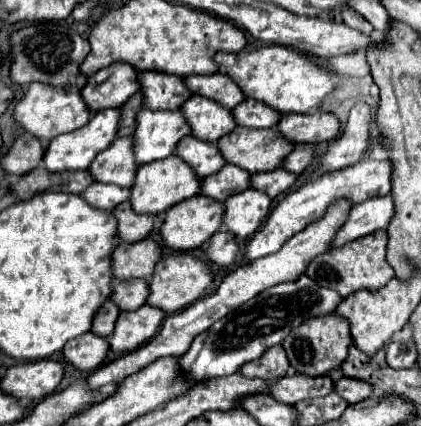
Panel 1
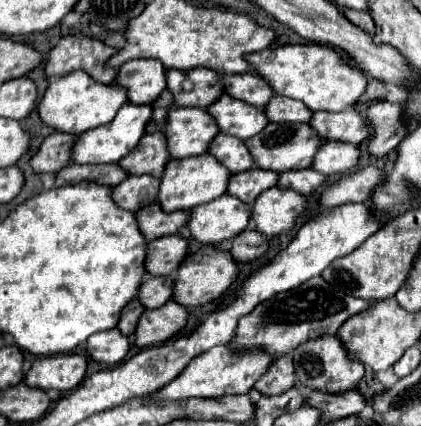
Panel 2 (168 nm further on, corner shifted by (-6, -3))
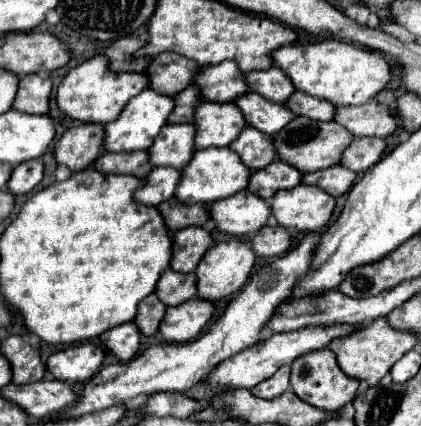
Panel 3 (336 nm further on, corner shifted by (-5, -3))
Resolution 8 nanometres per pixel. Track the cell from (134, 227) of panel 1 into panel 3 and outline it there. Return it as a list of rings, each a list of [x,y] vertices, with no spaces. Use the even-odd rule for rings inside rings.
[[[174,198],[158,204],[158,210],[160,210],[170,234],[174,234],[182,228],[188,228],[188,226],[202,226],[208,220],[208,210],[204,206],[178,204],[178,200],[174,200]]]

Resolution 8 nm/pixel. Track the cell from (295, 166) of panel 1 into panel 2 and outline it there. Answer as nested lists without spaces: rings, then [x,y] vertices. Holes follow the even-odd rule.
[[[325,142],[313,162],[313,168],[321,174],[341,174],[357,168],[361,160],[361,150],[347,142]]]

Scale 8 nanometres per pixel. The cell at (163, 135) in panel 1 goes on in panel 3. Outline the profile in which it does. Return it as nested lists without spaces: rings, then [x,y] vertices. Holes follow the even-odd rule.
[[[202,102],[194,110],[194,150],[228,146],[244,126],[246,122],[242,120],[242,112],[238,112],[232,102]]]

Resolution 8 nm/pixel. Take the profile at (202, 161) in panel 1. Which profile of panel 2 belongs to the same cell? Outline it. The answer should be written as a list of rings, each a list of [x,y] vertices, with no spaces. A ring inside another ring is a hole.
[[[219,134],[209,152],[227,168],[231,168],[233,174],[237,172],[245,172],[253,168],[253,160],[251,154],[247,152],[247,146],[243,140],[235,140],[235,136],[227,136],[227,134]]]

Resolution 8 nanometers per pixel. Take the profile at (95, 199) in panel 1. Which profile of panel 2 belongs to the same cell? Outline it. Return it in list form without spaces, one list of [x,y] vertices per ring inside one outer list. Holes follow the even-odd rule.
[[[145,174],[145,176],[129,176],[121,184],[113,188],[113,200],[117,206],[137,212],[139,208],[153,204],[157,200],[159,180]]]

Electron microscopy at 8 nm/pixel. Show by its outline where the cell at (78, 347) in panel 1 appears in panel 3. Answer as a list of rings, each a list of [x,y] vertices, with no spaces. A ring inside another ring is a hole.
[[[132,322],[130,324],[120,324],[118,328],[110,328],[110,332],[104,332],[100,336],[100,342],[106,350],[110,350],[114,356],[118,356],[122,362],[126,362],[140,348],[138,328],[134,328]]]

